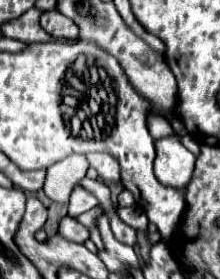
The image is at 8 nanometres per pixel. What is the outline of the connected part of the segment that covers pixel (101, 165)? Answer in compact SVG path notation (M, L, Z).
M87 153L87 161L93 169L97 169L99 177L105 183L121 183L119 161L109 153Z

